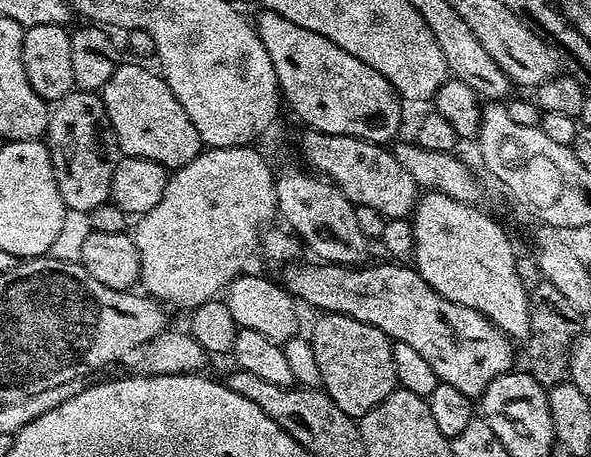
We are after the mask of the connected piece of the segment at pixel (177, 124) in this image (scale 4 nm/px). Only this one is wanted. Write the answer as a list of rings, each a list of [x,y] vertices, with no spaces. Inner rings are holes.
[[[123,61],[116,72],[112,72],[112,80],[100,91],[119,151],[127,158],[152,160],[170,172],[187,166],[204,149],[200,133],[161,73],[153,70],[153,74],[146,67],[149,65],[129,61]]]

